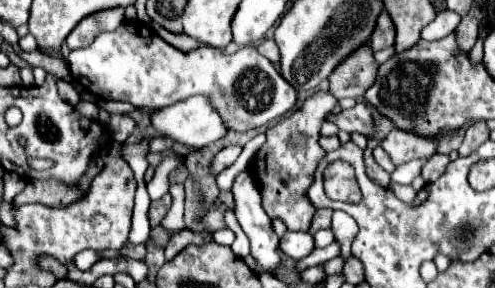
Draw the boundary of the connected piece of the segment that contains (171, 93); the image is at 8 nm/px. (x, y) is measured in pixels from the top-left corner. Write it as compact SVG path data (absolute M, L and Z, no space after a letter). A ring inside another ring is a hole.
M123 21L117 31L101 33L89 47L71 51L67 65L73 79L85 91L97 95L99 99L127 101L137 109L157 111L191 95L207 95L223 113L227 127L233 131L263 127L281 119L297 103L295 89L279 77L277 69L255 47L243 47L233 55L223 55L221 49L211 47L181 53L179 49L175 51L175 47L167 45L161 37L155 37L155 33L139 21ZM249 71L255 73L255 77L251 77L255 79L255 97L261 97L253 107L239 93L239 83ZM259 81L263 83L259 85Z

